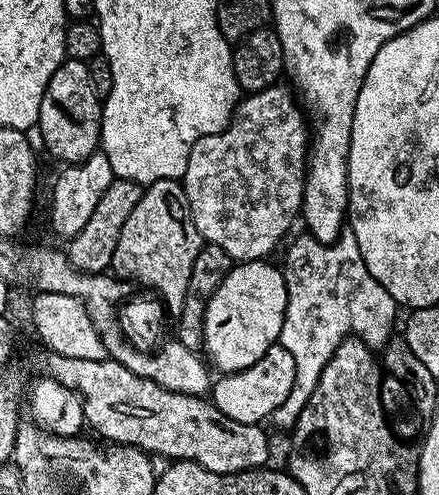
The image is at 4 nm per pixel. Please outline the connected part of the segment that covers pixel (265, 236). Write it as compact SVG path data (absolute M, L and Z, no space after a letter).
M281 87L248 93L238 103L233 119L222 132L204 136L199 138L199 142L189 145L187 166L183 170L185 203L202 241L223 246L235 262L265 260L268 252L288 234L293 219L296 216L298 219L303 212L301 203L305 197L305 169L311 132L308 127L305 129L307 116L298 97L288 87Z

